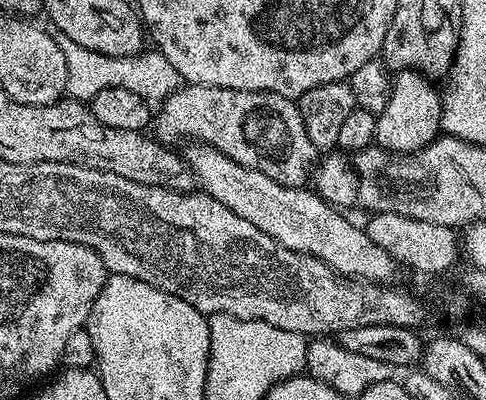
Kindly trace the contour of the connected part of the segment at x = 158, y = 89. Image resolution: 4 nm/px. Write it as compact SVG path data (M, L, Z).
M54 34L60 51L66 56L67 87L66 94L72 100L90 101L99 92L109 87L122 87L132 90L150 105L156 104L175 90L181 88L183 80L166 56L156 49L142 50L135 56L107 56L101 52L90 51L79 43L72 41L67 35Z

